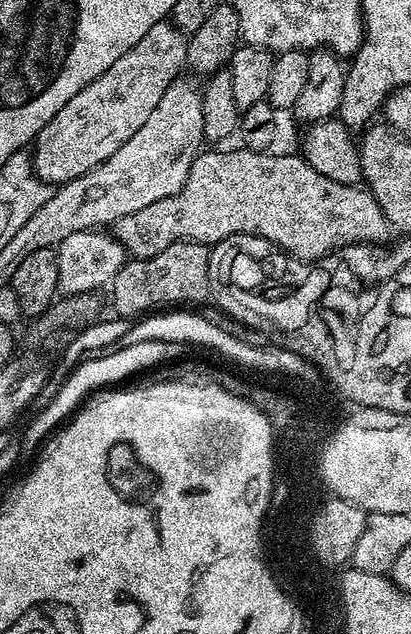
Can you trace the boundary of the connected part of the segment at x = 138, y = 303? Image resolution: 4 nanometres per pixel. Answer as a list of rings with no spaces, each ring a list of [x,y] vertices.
[[[177,243],[168,245],[164,253],[151,259],[131,258],[112,280],[114,307],[119,316],[145,316],[155,309],[170,309],[173,303],[198,303],[211,294],[210,247],[204,243]]]

